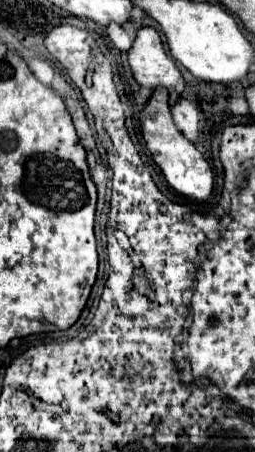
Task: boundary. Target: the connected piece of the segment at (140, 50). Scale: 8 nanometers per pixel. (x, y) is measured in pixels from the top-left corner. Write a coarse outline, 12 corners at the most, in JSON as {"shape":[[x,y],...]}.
{"shape":[[141,27],[129,65],[141,87],[165,87],[185,79],[153,27]]}

